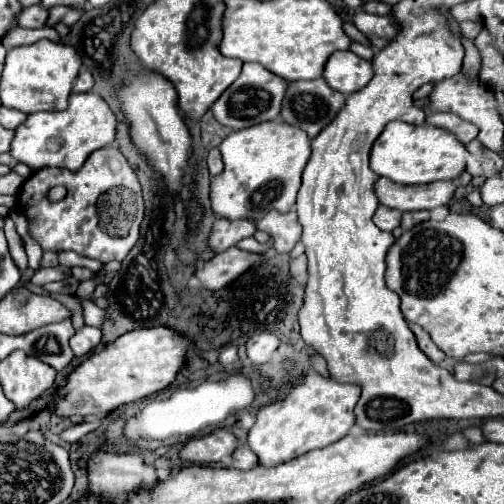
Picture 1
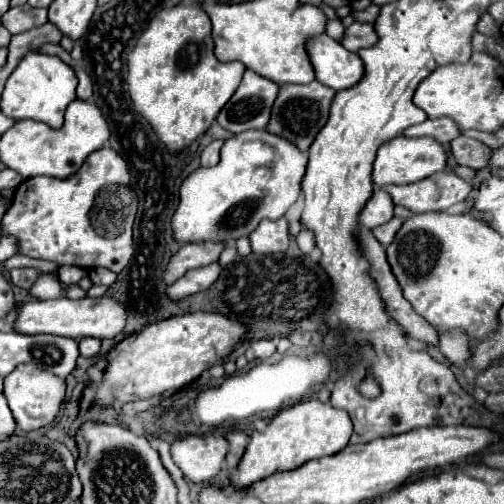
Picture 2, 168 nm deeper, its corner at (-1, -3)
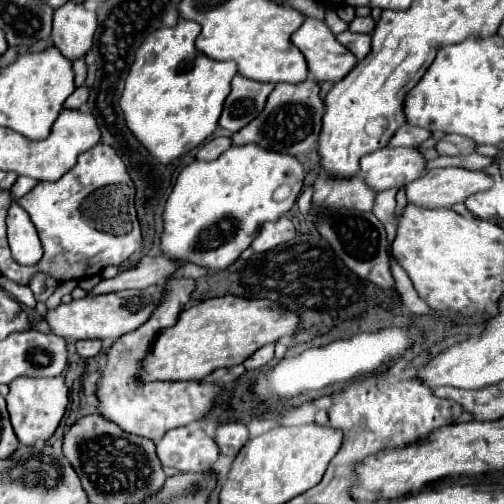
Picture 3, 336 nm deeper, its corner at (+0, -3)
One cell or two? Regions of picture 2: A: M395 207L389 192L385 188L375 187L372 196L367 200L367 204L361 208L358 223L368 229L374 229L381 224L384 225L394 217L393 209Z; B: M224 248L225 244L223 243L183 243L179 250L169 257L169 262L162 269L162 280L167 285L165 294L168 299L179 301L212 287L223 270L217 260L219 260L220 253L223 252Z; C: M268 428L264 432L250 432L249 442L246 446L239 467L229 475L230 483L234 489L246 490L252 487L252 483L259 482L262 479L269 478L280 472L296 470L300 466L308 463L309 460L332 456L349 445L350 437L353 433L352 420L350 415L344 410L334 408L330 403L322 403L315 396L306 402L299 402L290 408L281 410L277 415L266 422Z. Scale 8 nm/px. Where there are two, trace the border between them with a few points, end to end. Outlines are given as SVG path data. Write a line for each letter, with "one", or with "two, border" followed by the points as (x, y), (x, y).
A: one
B: two, border (216, 261), (202, 267), (190, 269), (167, 285)
C: one

